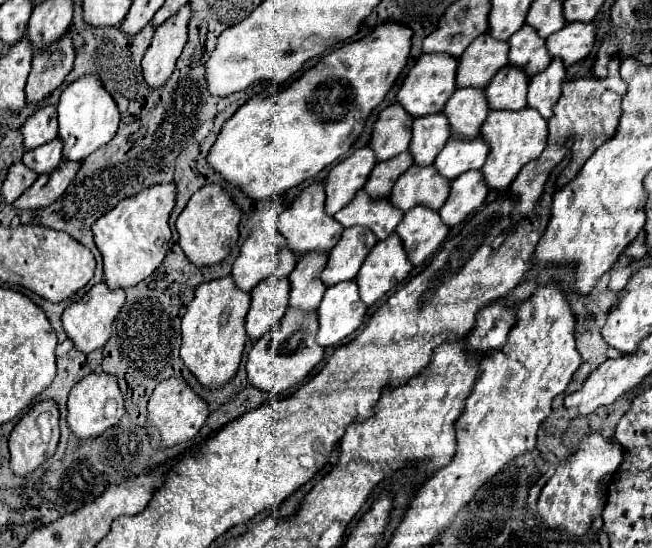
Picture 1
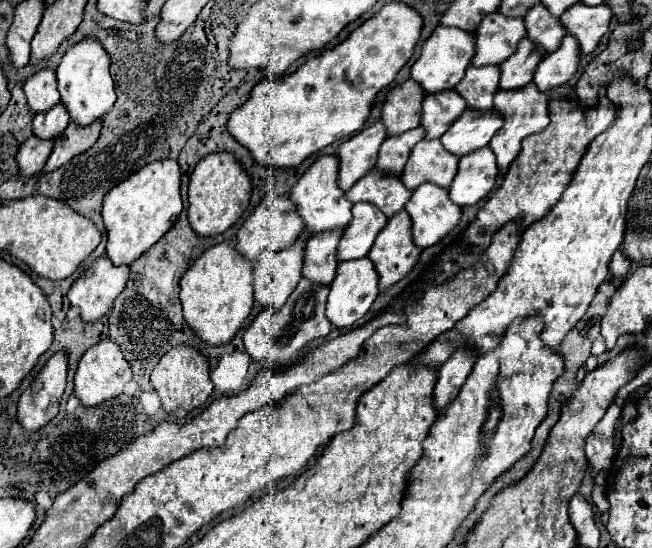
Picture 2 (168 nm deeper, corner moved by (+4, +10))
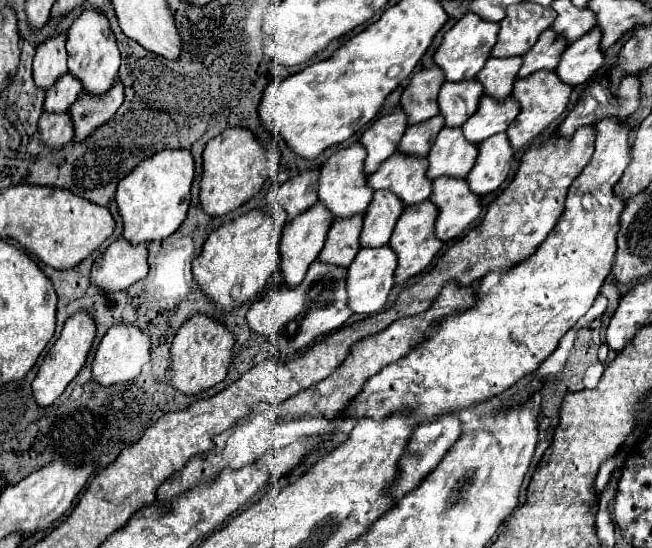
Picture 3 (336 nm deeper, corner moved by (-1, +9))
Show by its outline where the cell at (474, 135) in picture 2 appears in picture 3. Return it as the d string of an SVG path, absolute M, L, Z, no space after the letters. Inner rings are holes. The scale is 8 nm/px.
M482 96L476 114L470 116L468 122L462 126L464 138L472 144L480 144L498 132L506 132L506 128L512 124L518 112L520 106L514 98L496 102L490 96Z

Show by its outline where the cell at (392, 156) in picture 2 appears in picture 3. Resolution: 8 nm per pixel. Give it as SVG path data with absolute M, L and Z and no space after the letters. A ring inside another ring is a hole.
M440 114L434 116L430 122L408 126L400 144L398 144L398 152L408 154L408 156L426 158L432 142L436 140L436 136L442 128L444 128L444 118Z

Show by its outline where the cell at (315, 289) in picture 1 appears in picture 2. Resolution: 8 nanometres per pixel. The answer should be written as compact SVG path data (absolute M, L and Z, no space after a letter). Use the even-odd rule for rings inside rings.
M333 229L331 233L315 233L305 245L303 275L311 281L329 285L337 273L337 245L343 237L343 229Z

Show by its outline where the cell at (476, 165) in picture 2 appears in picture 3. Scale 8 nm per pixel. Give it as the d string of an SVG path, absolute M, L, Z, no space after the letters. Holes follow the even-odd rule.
M504 132L480 142L476 164L466 176L470 190L476 192L476 196L484 196L498 190L498 186L506 180L510 172L512 154L514 152Z

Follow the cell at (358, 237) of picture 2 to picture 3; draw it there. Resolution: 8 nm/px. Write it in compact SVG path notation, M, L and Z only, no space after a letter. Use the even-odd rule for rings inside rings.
M376 190L368 210L364 212L360 246L362 248L386 246L402 210L404 210L404 204L392 192Z

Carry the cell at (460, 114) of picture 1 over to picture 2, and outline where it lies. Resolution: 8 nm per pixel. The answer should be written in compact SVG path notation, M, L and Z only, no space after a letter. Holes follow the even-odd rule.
M471 65L455 89L459 91L459 95L463 95L467 107L481 111L493 109L493 97L499 89L499 65Z

